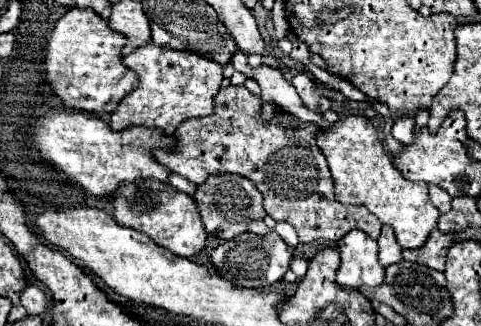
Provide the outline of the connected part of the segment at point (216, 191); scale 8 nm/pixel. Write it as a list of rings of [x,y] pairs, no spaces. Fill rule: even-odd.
[[[229,173],[221,177],[209,177],[205,185],[197,187],[197,193],[193,195],[193,199],[201,211],[207,233],[219,239],[235,239],[237,235],[245,233],[249,221],[263,219],[267,215],[263,209],[261,191],[253,183],[249,183],[245,177],[237,177]]]

